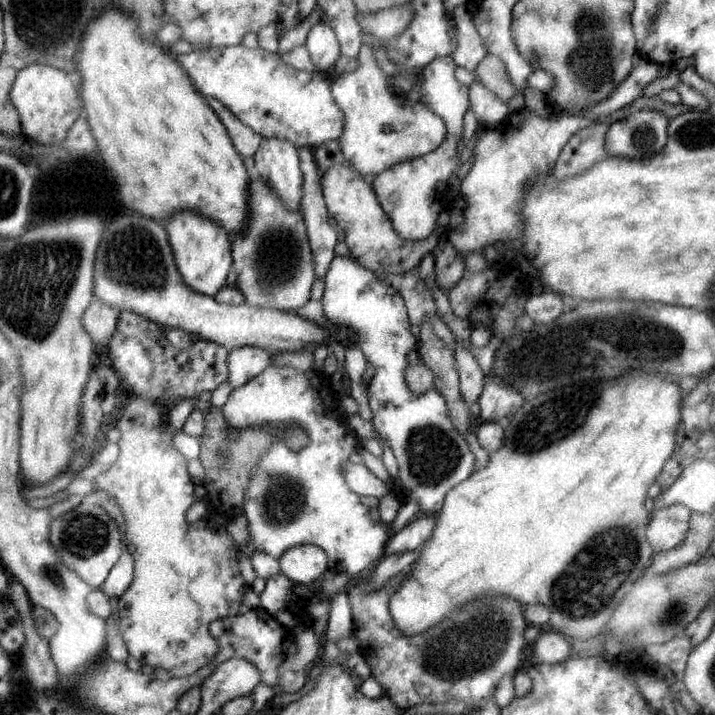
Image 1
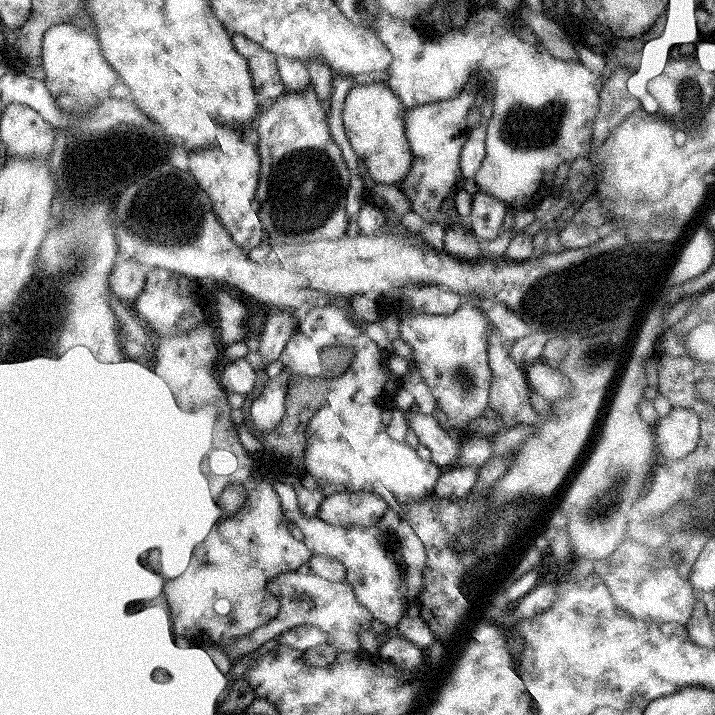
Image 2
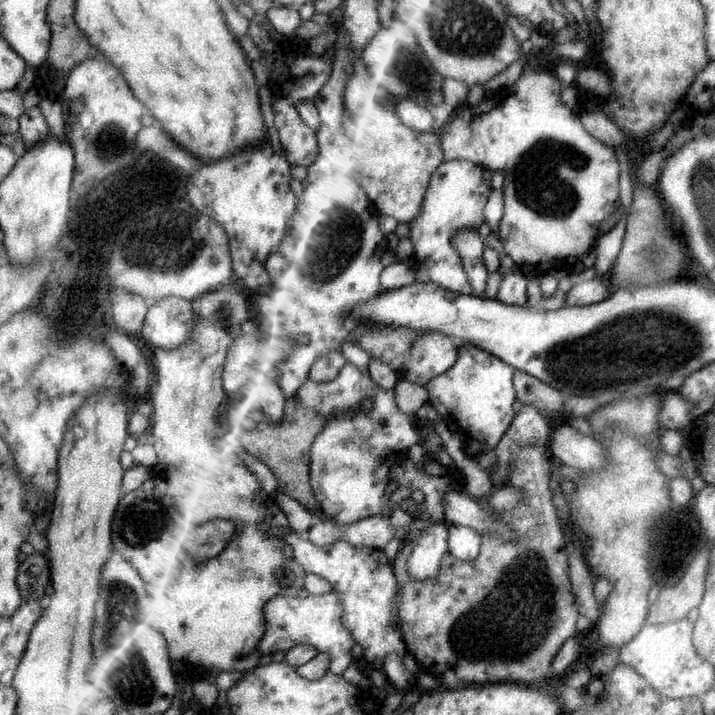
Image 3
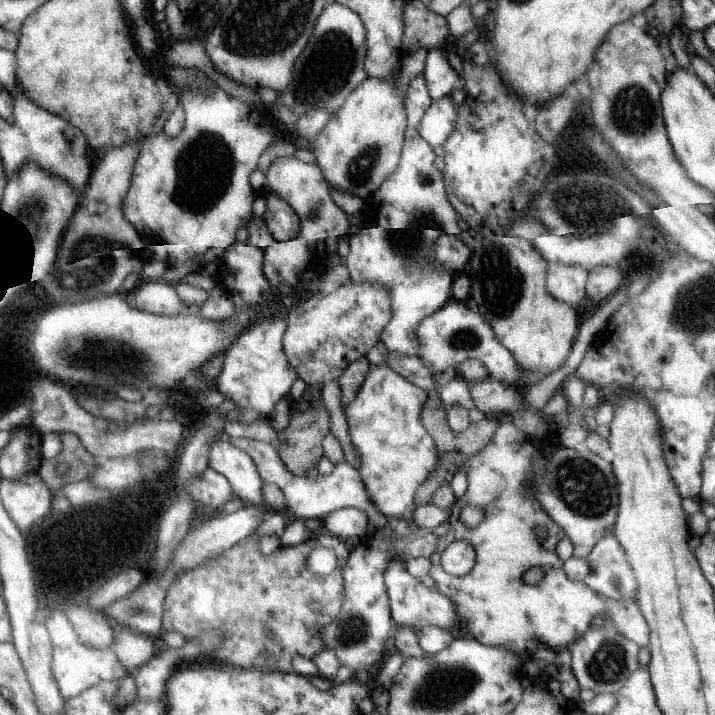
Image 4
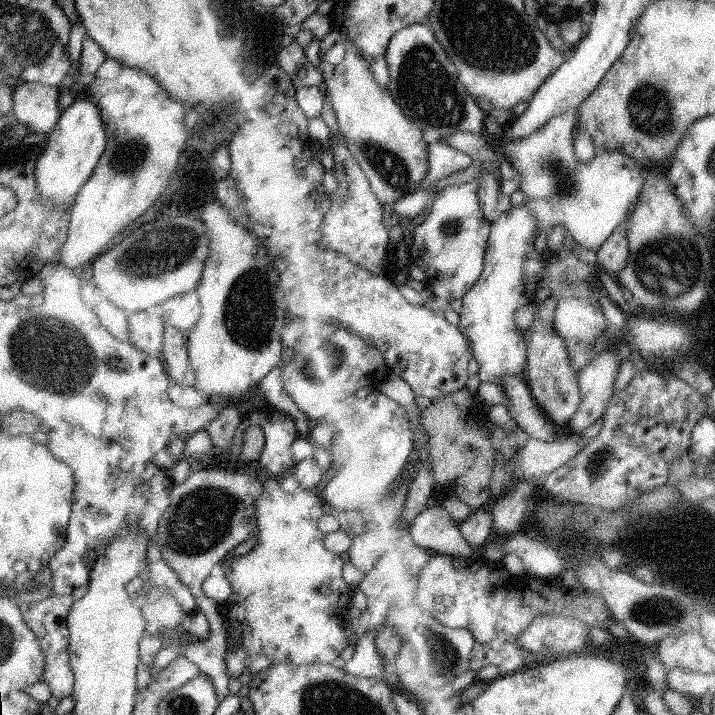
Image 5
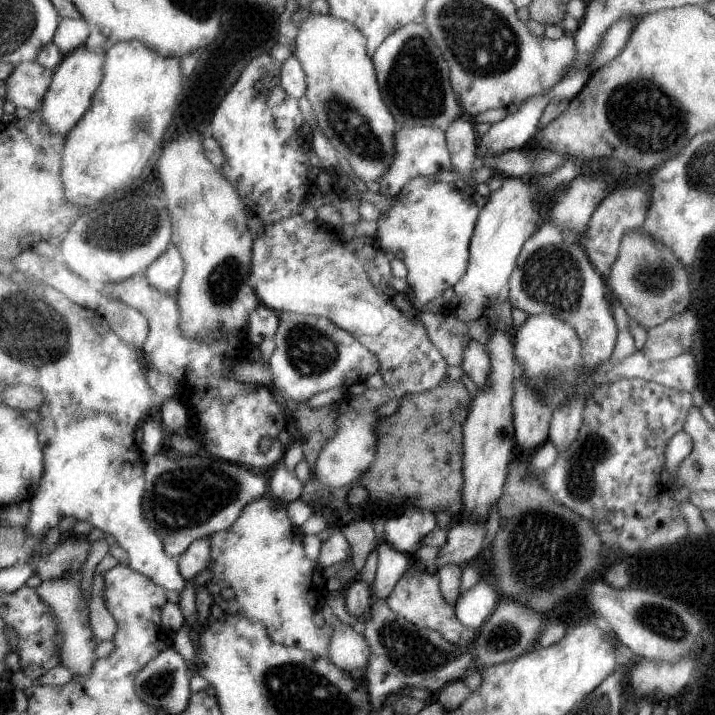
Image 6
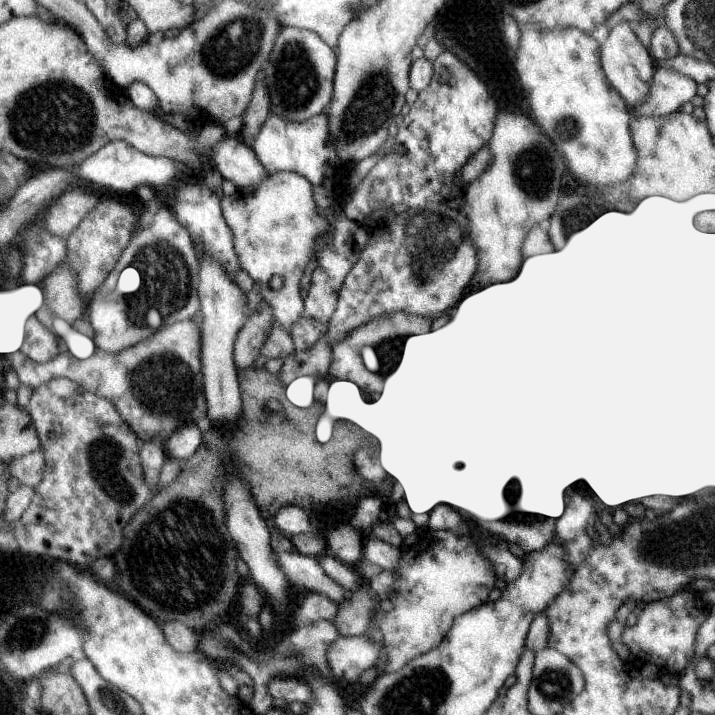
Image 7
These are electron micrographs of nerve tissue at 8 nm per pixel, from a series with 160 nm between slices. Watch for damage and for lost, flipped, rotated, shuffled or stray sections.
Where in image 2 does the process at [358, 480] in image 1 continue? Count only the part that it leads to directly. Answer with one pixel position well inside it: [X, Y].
[428, 428]

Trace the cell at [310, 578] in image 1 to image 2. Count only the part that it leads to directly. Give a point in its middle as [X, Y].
[344, 509]

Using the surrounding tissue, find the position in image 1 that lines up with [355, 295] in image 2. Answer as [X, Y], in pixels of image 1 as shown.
[322, 361]

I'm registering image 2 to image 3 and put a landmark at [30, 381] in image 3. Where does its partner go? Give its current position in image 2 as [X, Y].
[24, 353]

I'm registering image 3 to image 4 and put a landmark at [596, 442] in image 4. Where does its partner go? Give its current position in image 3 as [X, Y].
[137, 471]

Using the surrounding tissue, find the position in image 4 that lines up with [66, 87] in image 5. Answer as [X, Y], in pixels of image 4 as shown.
[690, 34]

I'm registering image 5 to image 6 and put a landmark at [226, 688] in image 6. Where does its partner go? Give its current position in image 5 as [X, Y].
[261, 706]

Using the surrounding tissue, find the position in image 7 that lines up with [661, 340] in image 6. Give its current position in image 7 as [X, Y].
[53, 340]

